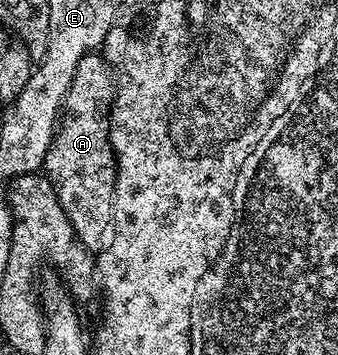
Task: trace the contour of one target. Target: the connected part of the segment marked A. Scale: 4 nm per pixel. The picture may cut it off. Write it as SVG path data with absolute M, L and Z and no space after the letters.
M100 53L84 54L65 97L57 133L45 157L44 173L67 212L75 236L90 252L102 249L113 224L113 192L117 179L117 158L109 139L109 109L113 107L115 75Z

